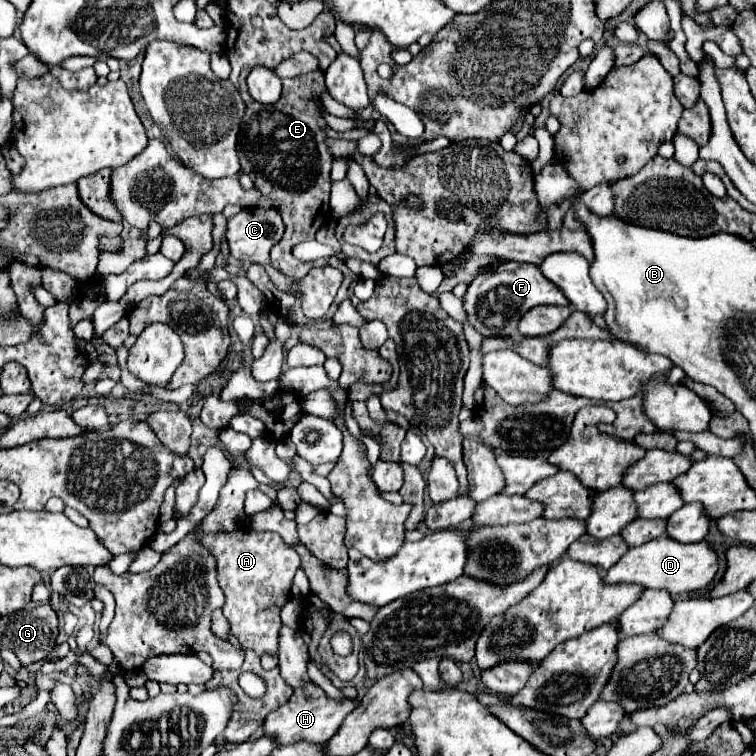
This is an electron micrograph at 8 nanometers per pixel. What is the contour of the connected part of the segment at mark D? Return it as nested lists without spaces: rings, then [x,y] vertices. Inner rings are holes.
[[[670,536],[654,538],[642,546],[630,548],[604,576],[606,584],[618,584],[618,582],[636,582],[644,588],[658,588],[668,590],[670,594],[680,592],[692,592],[706,588],[716,572],[718,572],[718,556],[708,540],[696,542],[696,544],[680,544],[678,540],[672,540]]]

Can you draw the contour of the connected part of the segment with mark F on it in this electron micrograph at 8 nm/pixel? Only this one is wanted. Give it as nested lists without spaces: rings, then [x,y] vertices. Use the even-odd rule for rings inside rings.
[[[504,262],[490,272],[480,274],[468,286],[468,292],[464,296],[468,320],[482,336],[514,336],[518,332],[522,314],[540,304],[568,306],[568,300],[564,300],[564,294],[560,292],[560,288],[556,288],[556,284],[542,276],[540,266],[524,262]]]

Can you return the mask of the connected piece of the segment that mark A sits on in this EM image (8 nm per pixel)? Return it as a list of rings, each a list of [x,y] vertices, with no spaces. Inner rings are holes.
[[[200,522],[190,530],[198,542],[212,552],[218,568],[218,584],[226,596],[224,616],[230,622],[232,634],[244,648],[252,648],[258,654],[278,650],[280,610],[290,600],[290,586],[294,572],[300,566],[298,552],[288,546],[278,532],[258,532],[244,524],[232,532],[202,534]]]

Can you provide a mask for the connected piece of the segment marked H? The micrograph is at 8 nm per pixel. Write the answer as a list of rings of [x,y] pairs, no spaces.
[[[310,682],[308,686],[294,690],[288,704],[280,706],[278,710],[274,710],[266,716],[264,734],[276,736],[278,744],[290,744],[290,742],[296,742],[296,740],[328,742],[336,734],[336,728],[340,728],[340,720],[344,720],[344,716],[348,716],[348,712],[352,712],[358,704],[360,704],[360,698],[334,700],[320,686]]]

